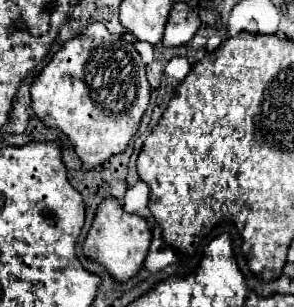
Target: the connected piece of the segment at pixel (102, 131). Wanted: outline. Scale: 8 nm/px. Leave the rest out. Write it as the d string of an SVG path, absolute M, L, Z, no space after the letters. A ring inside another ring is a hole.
M90 23L78 37L66 41L62 49L52 57L52 61L42 69L30 87L32 109L42 119L46 127L58 127L70 139L82 167L94 169L102 165L108 157L122 153L136 133L142 113L150 101L150 85L146 79L144 63L136 47L120 35L112 35L104 23Z

